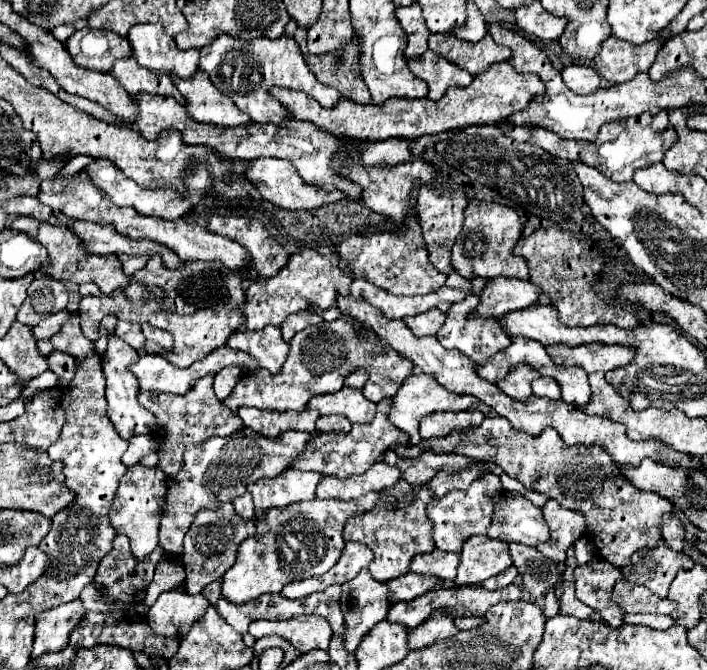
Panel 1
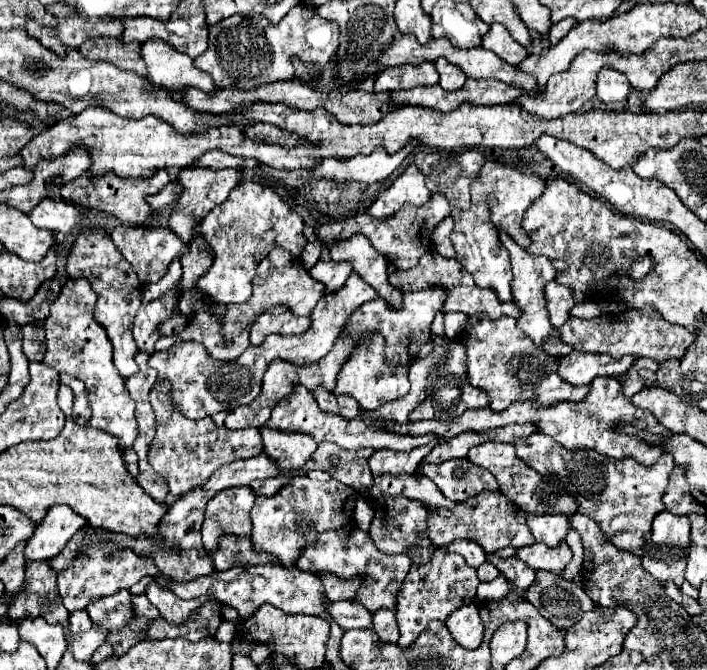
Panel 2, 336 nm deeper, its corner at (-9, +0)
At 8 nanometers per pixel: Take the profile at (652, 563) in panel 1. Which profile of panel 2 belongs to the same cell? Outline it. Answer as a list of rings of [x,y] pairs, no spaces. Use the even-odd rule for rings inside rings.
[[[663,510],[655,516],[653,520],[653,534],[651,540],[643,548],[643,568],[659,582],[675,582],[677,586],[683,584],[683,574],[685,574],[685,560],[687,560],[687,550],[689,550],[689,518],[687,516],[675,516],[669,510]]]

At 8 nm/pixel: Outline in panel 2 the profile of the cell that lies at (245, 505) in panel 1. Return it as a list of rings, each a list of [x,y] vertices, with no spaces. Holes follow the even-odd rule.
[[[281,476],[277,478],[267,478],[267,480],[253,480],[251,488],[257,496],[273,496],[279,488],[287,486],[291,480],[281,480]]]

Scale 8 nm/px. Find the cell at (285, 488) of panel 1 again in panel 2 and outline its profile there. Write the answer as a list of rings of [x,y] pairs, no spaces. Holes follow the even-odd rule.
[[[263,426],[261,436],[265,442],[265,454],[279,464],[281,476],[285,478],[291,478],[291,468],[303,468],[317,448],[317,442],[303,432],[277,432]]]

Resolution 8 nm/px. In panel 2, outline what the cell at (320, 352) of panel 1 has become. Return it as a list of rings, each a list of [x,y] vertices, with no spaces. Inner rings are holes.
[[[441,286],[435,288],[425,288],[421,292],[405,292],[405,304],[401,308],[391,308],[385,300],[377,298],[371,302],[365,302],[357,312],[353,312],[349,324],[345,326],[343,334],[351,334],[355,344],[363,342],[363,336],[367,334],[367,330],[379,330],[385,336],[385,348],[387,348],[387,362],[397,364],[397,362],[405,362],[409,364],[413,358],[417,356],[419,348],[427,342],[429,332],[431,332],[431,322],[435,318],[435,314],[441,310],[441,304],[445,302],[447,290]]]

